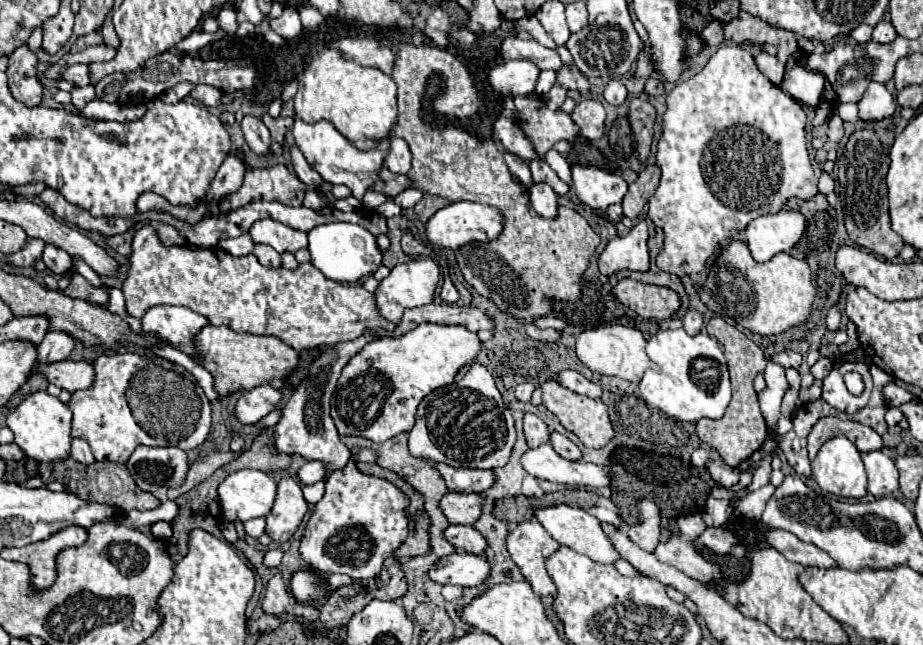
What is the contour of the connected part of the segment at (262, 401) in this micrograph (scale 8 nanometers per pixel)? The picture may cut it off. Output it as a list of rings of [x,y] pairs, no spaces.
[[[260,385],[254,387],[238,399],[236,415],[242,423],[258,423],[264,419],[282,399],[282,391],[274,389],[272,385]]]

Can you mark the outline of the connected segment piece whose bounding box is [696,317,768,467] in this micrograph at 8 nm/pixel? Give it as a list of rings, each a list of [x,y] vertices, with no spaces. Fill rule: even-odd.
[[[722,317],[712,319],[706,325],[706,329],[708,329],[708,333],[712,337],[716,337],[724,345],[728,371],[730,371],[730,381],[732,381],[732,401],[730,401],[730,405],[728,405],[722,419],[718,419],[718,421],[714,421],[714,419],[698,421],[696,423],[696,433],[698,433],[700,441],[712,445],[720,453],[724,463],[728,463],[730,467],[738,467],[744,459],[748,459],[752,453],[756,453],[762,447],[762,443],[766,441],[766,437],[768,437],[766,421],[762,417],[762,411],[760,411],[758,399],[756,399],[756,391],[752,387],[752,381],[754,381],[756,373],[764,371],[766,359],[764,359],[762,349],[754,341],[750,341],[736,327],[728,325]]]

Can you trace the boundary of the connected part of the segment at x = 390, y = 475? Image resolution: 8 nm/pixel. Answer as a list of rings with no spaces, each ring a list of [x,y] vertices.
[[[358,463],[358,469],[364,471],[364,473],[370,473],[370,475],[388,479],[390,483],[394,483],[398,489],[402,489],[410,497],[410,507],[408,507],[410,519],[412,519],[410,535],[402,543],[402,547],[394,551],[394,555],[398,559],[410,559],[410,557],[416,557],[416,555],[430,553],[430,517],[426,517],[422,495],[404,477],[398,477],[398,473],[382,469],[376,463]]]

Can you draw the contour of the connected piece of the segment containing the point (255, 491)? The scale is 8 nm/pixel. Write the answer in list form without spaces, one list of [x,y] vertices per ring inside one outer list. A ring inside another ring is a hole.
[[[242,469],[230,473],[218,487],[220,507],[226,521],[266,517],[274,505],[276,483],[270,473]]]

